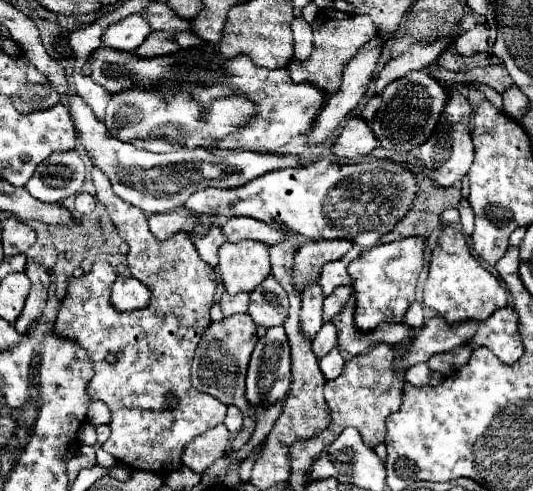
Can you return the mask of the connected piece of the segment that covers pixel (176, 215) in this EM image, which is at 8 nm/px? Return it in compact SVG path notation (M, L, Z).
M182 207L179 210L171 211L164 214L153 214L149 217L149 231L157 237L157 239L165 239L169 235L175 235L179 231L187 233L189 239L191 233L195 231L195 227L199 223L198 215L191 215L190 212Z

